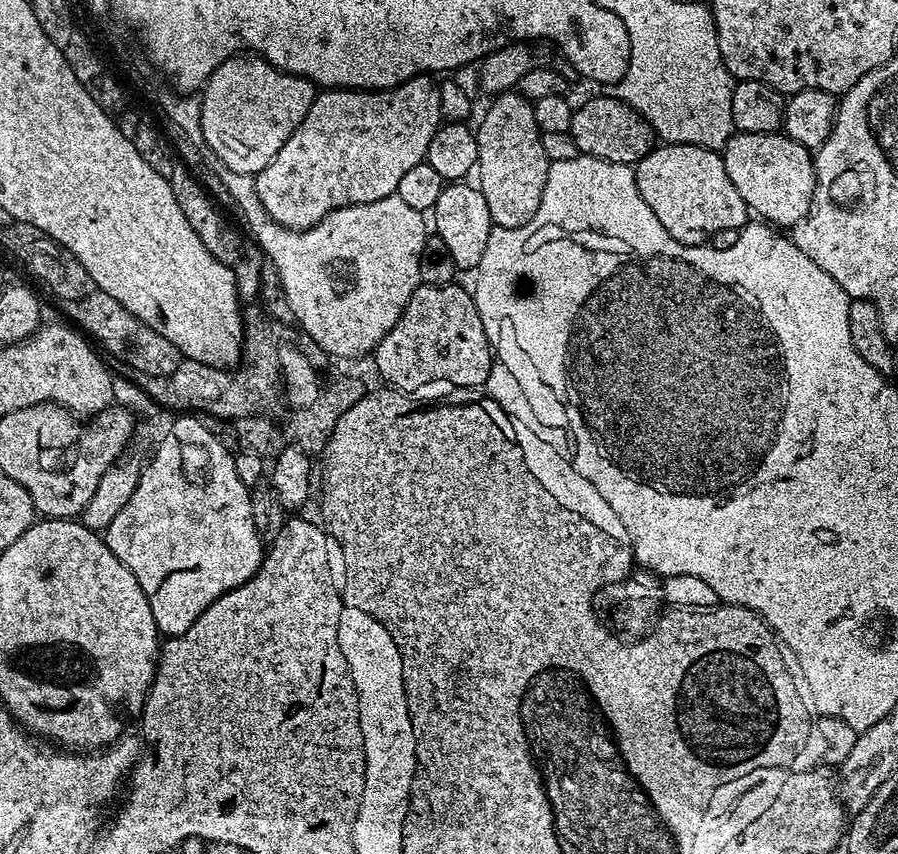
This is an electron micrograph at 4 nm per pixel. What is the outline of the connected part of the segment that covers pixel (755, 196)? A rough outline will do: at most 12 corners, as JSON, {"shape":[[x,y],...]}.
{"shape":[[736,132],[730,182],[784,230],[808,217],[816,161],[780,132]]}

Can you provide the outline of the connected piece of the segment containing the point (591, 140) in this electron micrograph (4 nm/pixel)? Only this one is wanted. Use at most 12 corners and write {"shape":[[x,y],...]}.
{"shape":[[615,95],[572,113],[583,155],[635,166],[652,127]]}

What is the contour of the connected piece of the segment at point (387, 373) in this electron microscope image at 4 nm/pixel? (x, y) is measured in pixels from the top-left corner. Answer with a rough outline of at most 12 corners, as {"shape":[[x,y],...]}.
{"shape":[[421,283],[376,347],[381,381],[492,373],[476,297]]}

